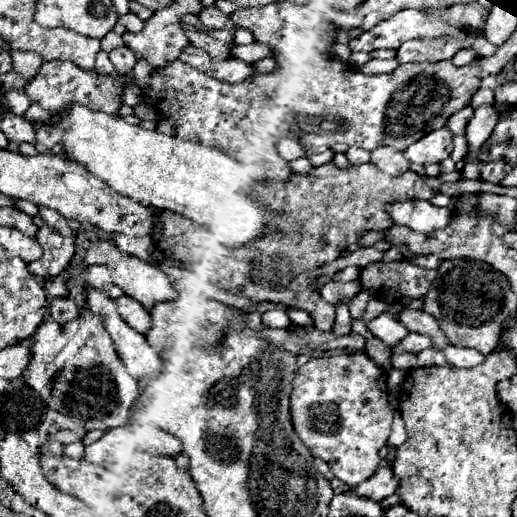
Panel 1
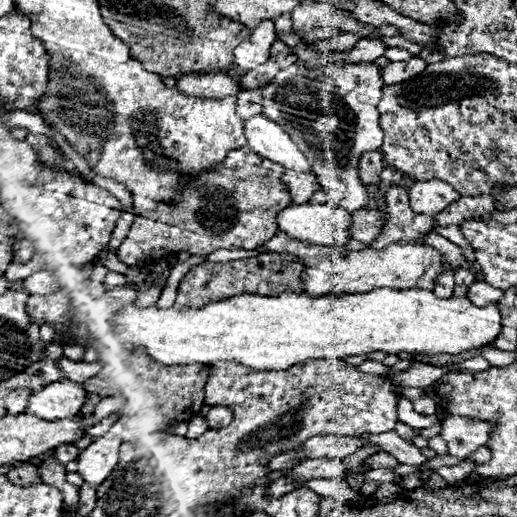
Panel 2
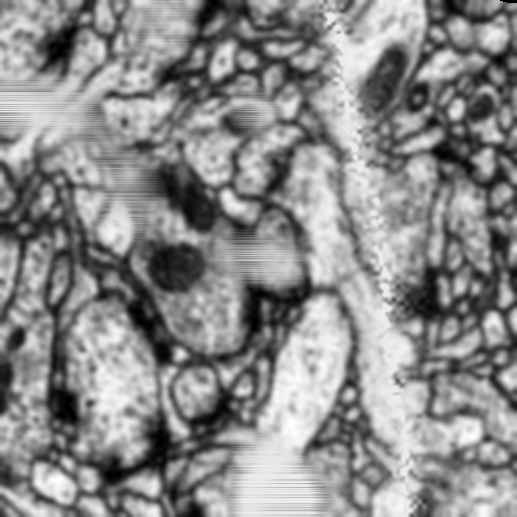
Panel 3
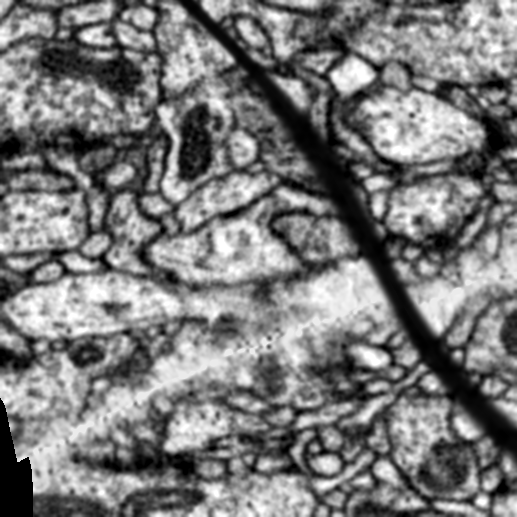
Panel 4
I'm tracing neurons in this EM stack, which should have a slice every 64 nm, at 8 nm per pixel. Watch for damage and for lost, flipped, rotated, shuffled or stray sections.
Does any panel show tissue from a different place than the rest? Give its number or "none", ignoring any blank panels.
none

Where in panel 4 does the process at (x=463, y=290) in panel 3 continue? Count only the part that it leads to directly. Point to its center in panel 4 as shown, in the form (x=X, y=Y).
(x=281, y=417)

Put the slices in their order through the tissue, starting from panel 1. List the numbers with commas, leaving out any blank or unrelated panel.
1, 2, 4, 3

